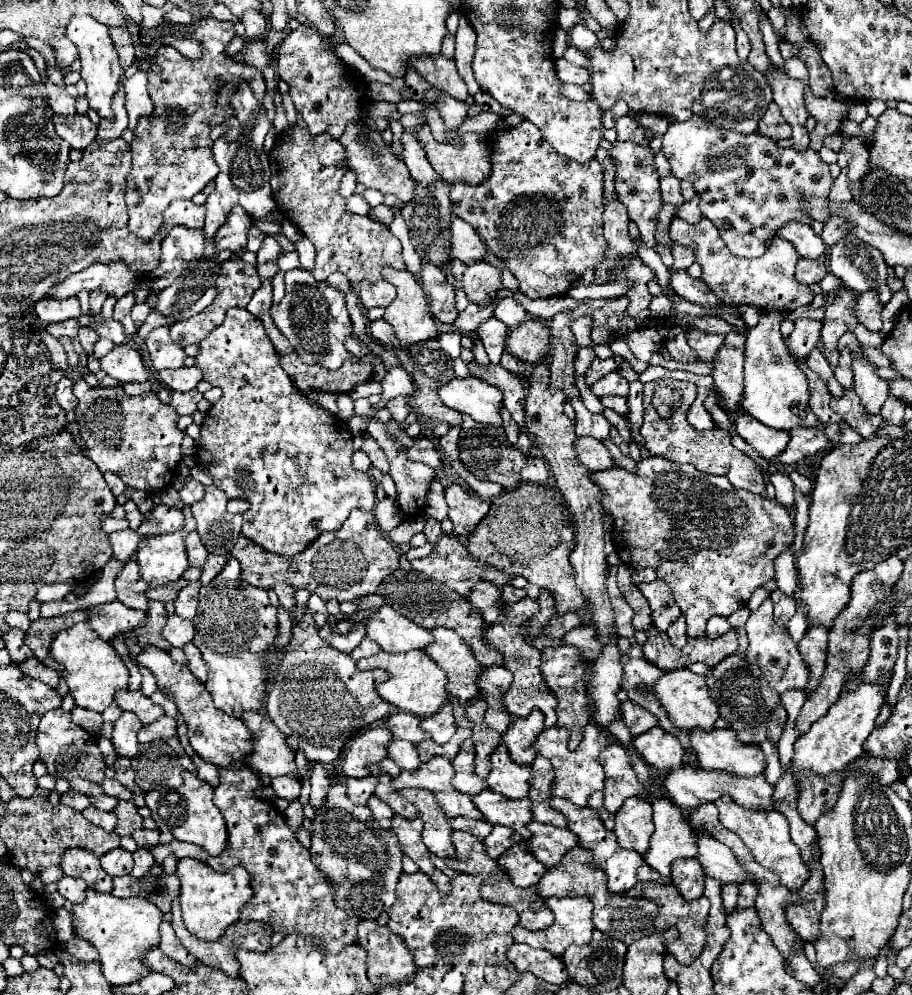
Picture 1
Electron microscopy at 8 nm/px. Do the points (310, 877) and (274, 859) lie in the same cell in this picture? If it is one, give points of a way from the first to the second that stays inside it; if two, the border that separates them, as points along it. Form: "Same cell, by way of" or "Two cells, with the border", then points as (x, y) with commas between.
Same cell, by way of (306, 872), (294, 863)

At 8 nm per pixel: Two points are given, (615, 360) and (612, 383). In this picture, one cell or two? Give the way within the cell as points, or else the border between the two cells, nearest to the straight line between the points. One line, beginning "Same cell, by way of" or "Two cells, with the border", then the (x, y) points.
Two cells, with the border (591, 386), (594, 383), (596, 383), (598, 379), (603, 379), (606, 375), (608, 375), (608, 373), (617, 370)

